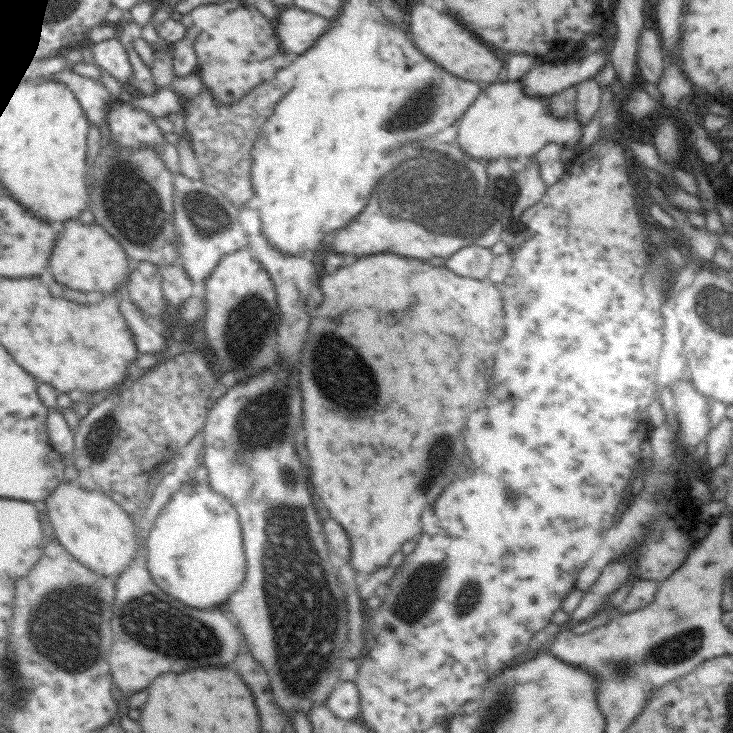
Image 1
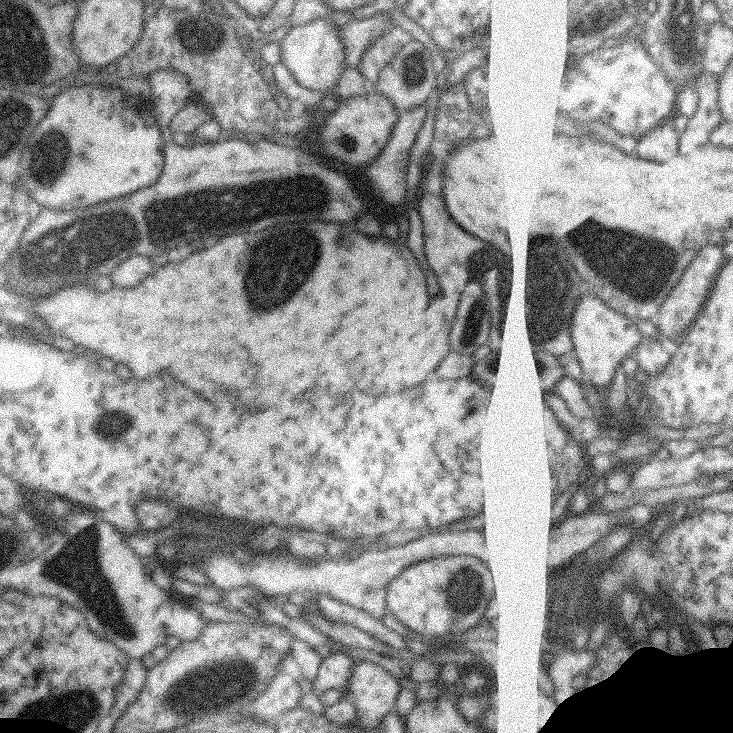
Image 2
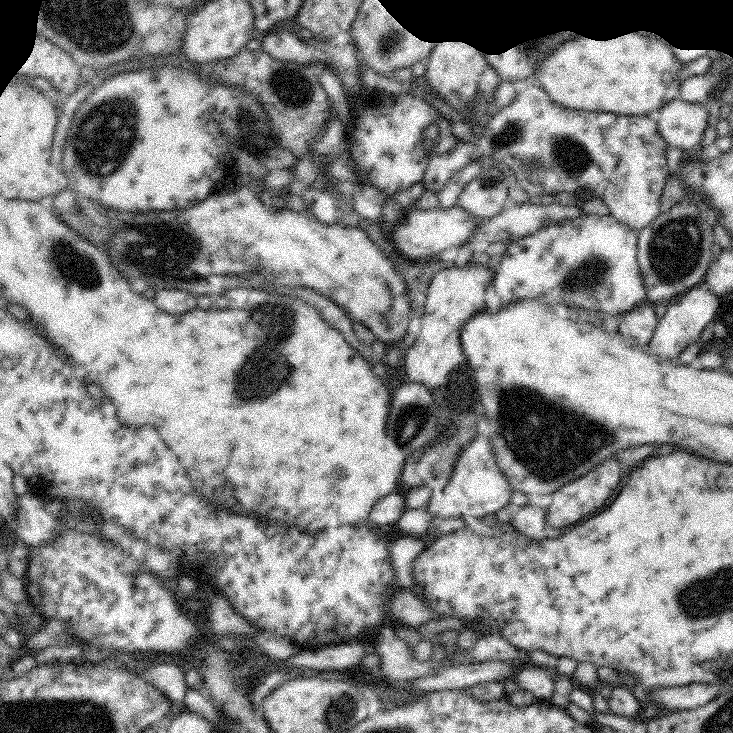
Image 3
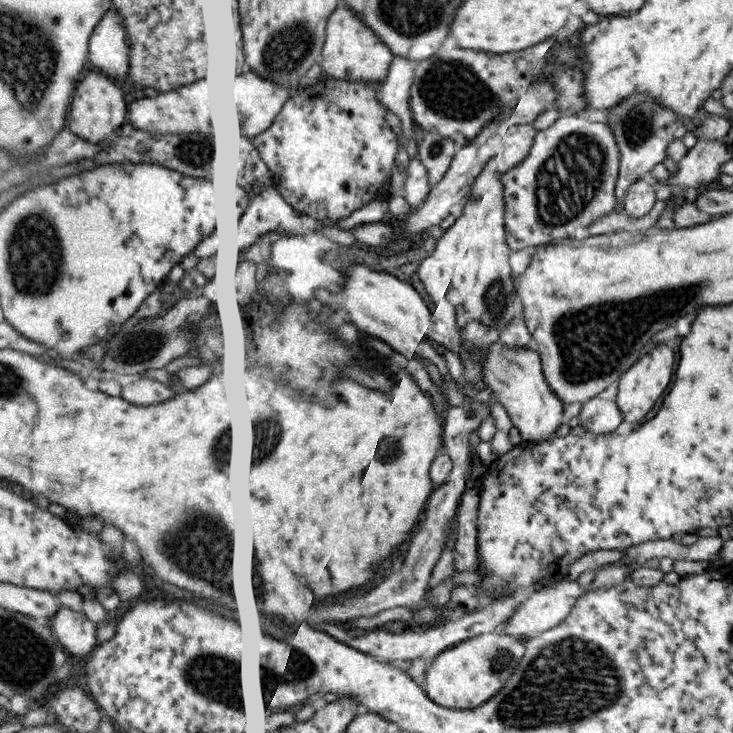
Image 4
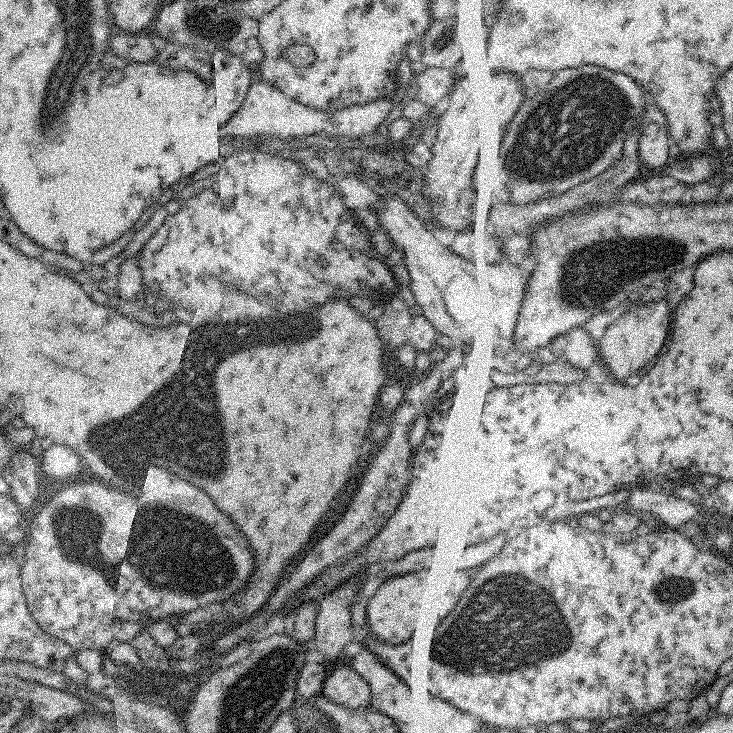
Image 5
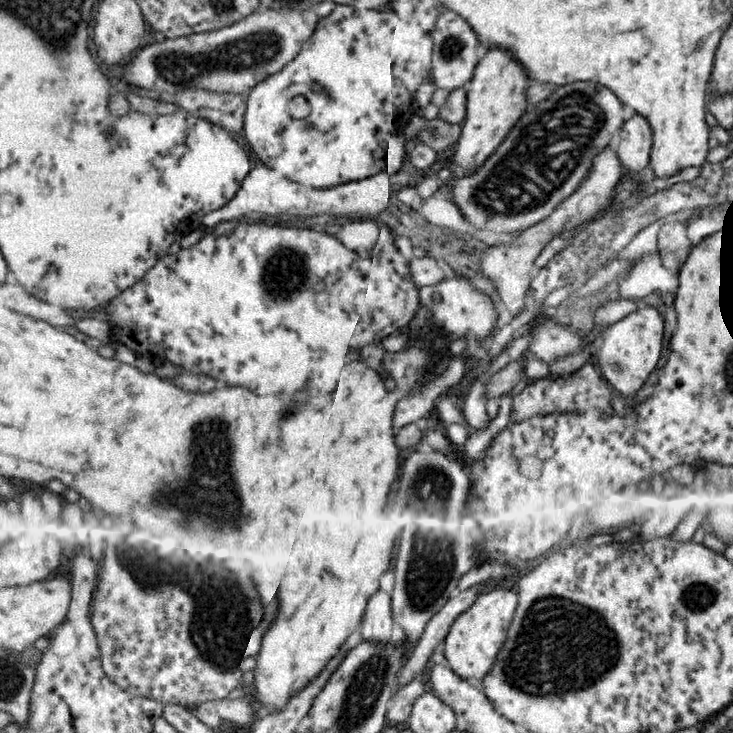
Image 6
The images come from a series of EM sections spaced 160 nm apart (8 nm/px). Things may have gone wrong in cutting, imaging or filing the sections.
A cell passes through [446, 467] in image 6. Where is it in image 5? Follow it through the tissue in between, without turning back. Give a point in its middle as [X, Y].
[335, 627]

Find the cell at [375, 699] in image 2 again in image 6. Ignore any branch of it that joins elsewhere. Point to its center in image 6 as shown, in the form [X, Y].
[432, 718]

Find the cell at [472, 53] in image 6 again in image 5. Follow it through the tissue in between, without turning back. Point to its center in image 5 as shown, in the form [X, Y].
[447, 44]

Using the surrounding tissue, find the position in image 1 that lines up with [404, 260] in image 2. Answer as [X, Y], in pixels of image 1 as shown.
[372, 283]

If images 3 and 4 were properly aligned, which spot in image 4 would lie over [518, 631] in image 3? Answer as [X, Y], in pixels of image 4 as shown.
[622, 522]

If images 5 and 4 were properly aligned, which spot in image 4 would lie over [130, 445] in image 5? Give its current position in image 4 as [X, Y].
[161, 538]

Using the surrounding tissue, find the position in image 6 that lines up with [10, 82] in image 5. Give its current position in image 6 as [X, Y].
[4, 142]

